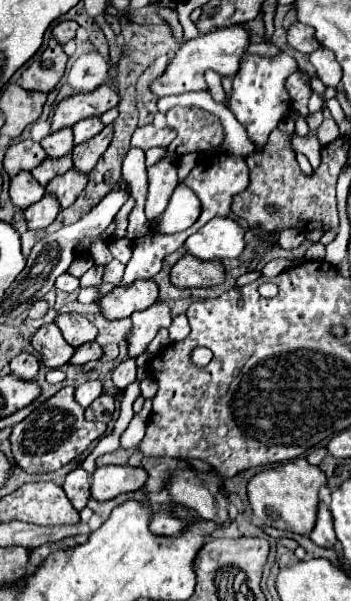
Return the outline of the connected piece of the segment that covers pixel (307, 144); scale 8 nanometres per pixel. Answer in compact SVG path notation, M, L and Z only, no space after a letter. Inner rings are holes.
M297 133L291 135L291 147L303 155L307 155L309 163L313 169L317 169L319 165L319 153L321 153L321 143L315 135L307 135L307 137L301 137Z

